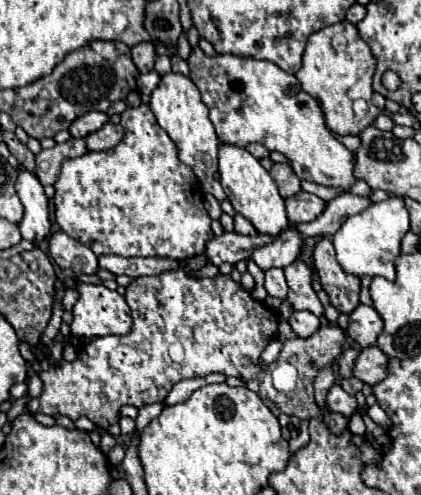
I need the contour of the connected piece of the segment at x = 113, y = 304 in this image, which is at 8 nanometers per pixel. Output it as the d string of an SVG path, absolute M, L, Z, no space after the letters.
M78 284L78 302L74 304L74 320L70 324L74 336L96 338L110 334L128 334L132 314L122 294L96 284Z

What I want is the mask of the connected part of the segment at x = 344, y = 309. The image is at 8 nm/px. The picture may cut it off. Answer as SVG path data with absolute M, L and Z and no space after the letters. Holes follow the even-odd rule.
M323 240L314 248L314 266L318 270L324 292L330 296L332 306L342 314L350 314L360 304L360 282L339 258L334 258L334 252ZM338 262L342 268L338 266Z

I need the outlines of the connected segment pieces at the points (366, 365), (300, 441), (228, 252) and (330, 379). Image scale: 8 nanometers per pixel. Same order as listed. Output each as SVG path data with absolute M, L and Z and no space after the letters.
M368 346L360 352L356 366L354 366L354 376L358 376L364 384L378 384L382 382L382 378L386 378L386 366L388 366L388 358L386 354L382 354L382 350L378 350L378 346Z
M304 420L304 422L300 424L300 432L290 440L290 452L292 452L292 454L298 452L302 446L306 446L308 440L310 440L310 436L308 436L308 422Z
M224 232L222 236L214 236L210 238L210 242L206 242L204 256L206 256L206 262L214 266L220 266L224 262L236 264L244 258L250 258L254 248L264 246L268 242L272 242L272 236L258 234L252 238L252 236L242 236L236 232Z
M330 366L322 368L320 374L316 376L316 380L314 380L314 396L316 396L316 402L318 402L320 408L326 406L326 394L328 394L330 386L334 386L334 382L336 382L336 378L334 378L334 372L332 372Z

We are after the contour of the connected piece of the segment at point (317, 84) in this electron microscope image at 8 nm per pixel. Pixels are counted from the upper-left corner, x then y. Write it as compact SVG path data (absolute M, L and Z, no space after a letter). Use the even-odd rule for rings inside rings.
M340 22L340 24L328 26L324 30L318 30L308 38L306 50L302 56L302 66L296 72L296 78L308 94L312 94L314 98L320 100L328 128L332 132L344 136L344 134L360 134L366 126L374 124L376 116L380 114L380 110L370 100L374 70L376 70L376 58L370 54L370 46L366 46L366 42L358 36L354 24ZM338 34L342 34L346 38L346 50L334 48L332 40ZM356 98L362 98L368 102L368 112L360 122L354 120L354 112L352 112L352 102Z

